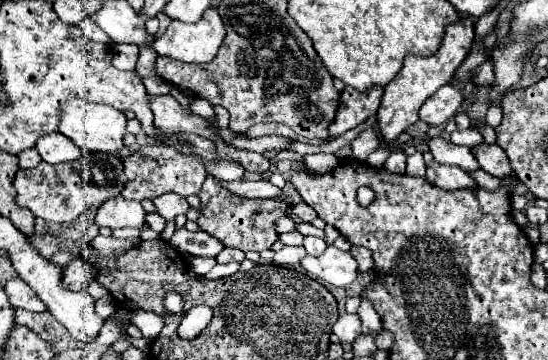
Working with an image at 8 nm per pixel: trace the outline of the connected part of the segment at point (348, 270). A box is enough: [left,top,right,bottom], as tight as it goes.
[301,246,359,286]

